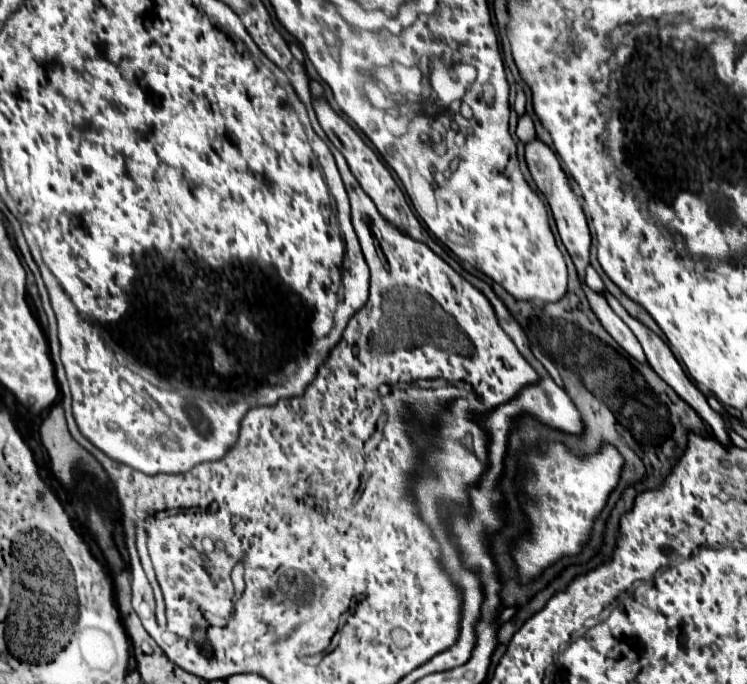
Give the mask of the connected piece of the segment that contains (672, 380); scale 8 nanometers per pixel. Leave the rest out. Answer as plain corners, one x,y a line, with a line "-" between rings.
608,291
604,293
604,297
606,297
608,305
612,307
612,311
614,311
614,313
616,313
616,315
618,315
618,317
632,329
632,333
636,335
636,339
640,341
640,345
642,345
642,349
644,349
644,353
646,353
648,365
658,373
658,377
662,377
662,379
664,379
664,381
666,381
666,383
668,383
668,385
670,385
670,387
672,387
672,389
674,389
674,391
676,391
676,393
678,393
678,395
680,395
680,397
682,397
682,399
684,399
684,401
686,401
686,403
688,403
688,405
690,405
690,407
692,407
692,409
694,409
694,411
696,411
708,425
710,425
710,427
712,427
712,431
714,431
714,435
716,435
716,439
718,439
720,443
730,445
730,439
728,439
728,433
726,433
726,427
728,427
728,425
726,425
724,417
722,417
720,413
716,413
716,411
706,403
706,397
692,385
692,381
686,377
684,369
680,367
680,363
678,363
676,357
672,355
670,347
668,347
668,345
666,345
654,331
650,331
650,329
648,329
646,325
642,325
638,319
634,319
632,315
628,315
628,311
626,311
626,309
624,309
624,307
622,307
622,305
620,305

